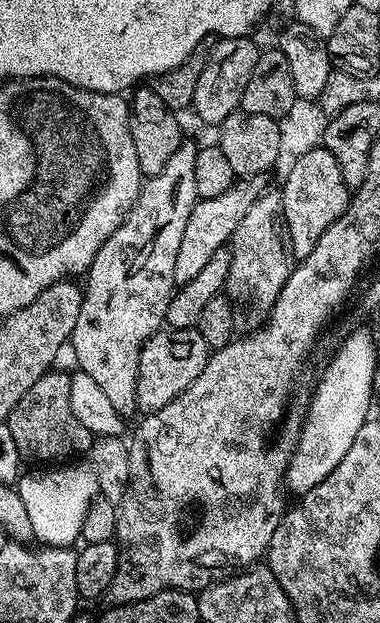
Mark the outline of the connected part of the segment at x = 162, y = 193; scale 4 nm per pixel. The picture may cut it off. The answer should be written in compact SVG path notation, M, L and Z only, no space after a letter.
M182 140L181 145L175 151L175 155L171 155L171 159L167 159L167 167L163 167L163 171L159 171L159 175L148 178L142 184L141 193L137 197L137 202L131 207L131 211L123 219L120 225L112 235L107 239L107 243L103 243L103 247L99 247L99 251L95 255L95 259L91 263L91 267L87 270L87 276L83 281L83 307L79 307L79 319L75 323L75 331L71 338L71 350L77 356L76 368L91 375L95 382L99 383L99 387L103 389L104 394L108 396L108 401L115 407L116 411L124 418L129 419L137 413L137 396L135 395L135 383L139 379L139 355L143 351L143 347L152 339L155 334L160 333L166 324L165 316L169 310L169 304L175 292L175 255L179 255L179 242L183 239L183 230L187 227L187 218L191 216L191 211L195 207L195 203L199 199L195 191L195 159L197 158L198 142Z

